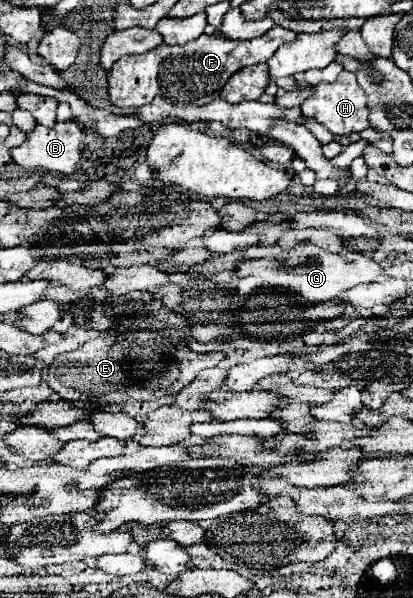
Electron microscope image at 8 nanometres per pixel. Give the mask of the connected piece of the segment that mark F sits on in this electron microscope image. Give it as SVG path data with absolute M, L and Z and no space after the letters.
M274 26L266 34L250 40L228 40L222 36L202 34L184 46L160 44L156 50L148 50L138 56L124 56L114 62L112 70L108 72L110 100L122 108L140 108L144 104L150 104L156 96L174 104L208 104L218 98L220 90L236 70L258 62L268 62L268 58L272 58L272 54L284 42L294 42L296 36L296 32L282 26Z

